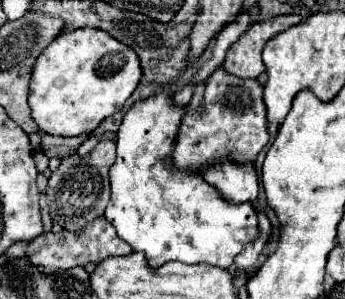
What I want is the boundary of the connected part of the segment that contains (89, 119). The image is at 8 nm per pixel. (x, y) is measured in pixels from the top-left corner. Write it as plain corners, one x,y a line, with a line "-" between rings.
99,29
63,31
37,57
29,81
31,117
43,133
77,137
89,135
97,125
119,111
137,89
141,65
135,51

